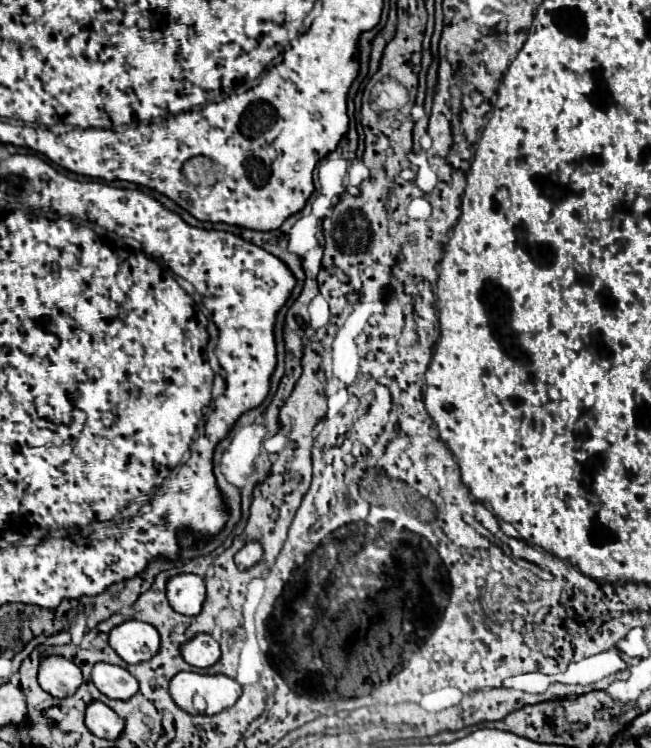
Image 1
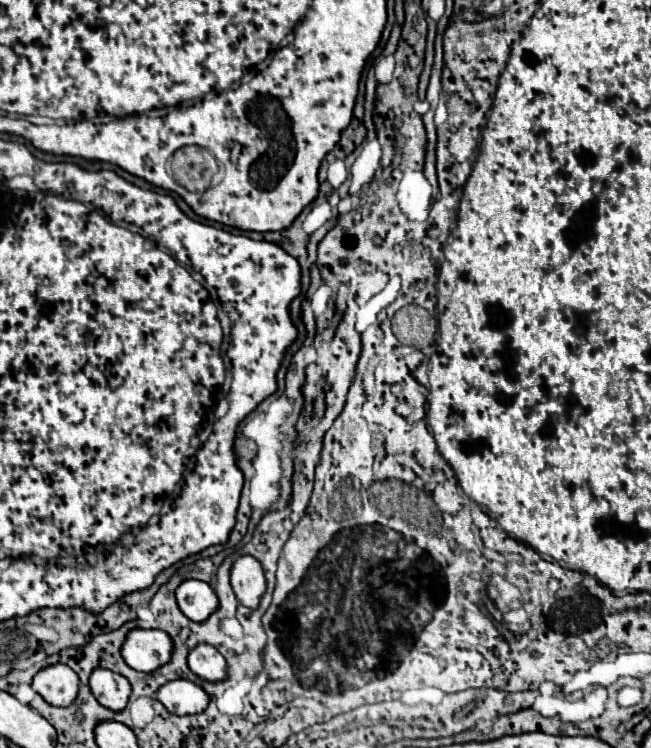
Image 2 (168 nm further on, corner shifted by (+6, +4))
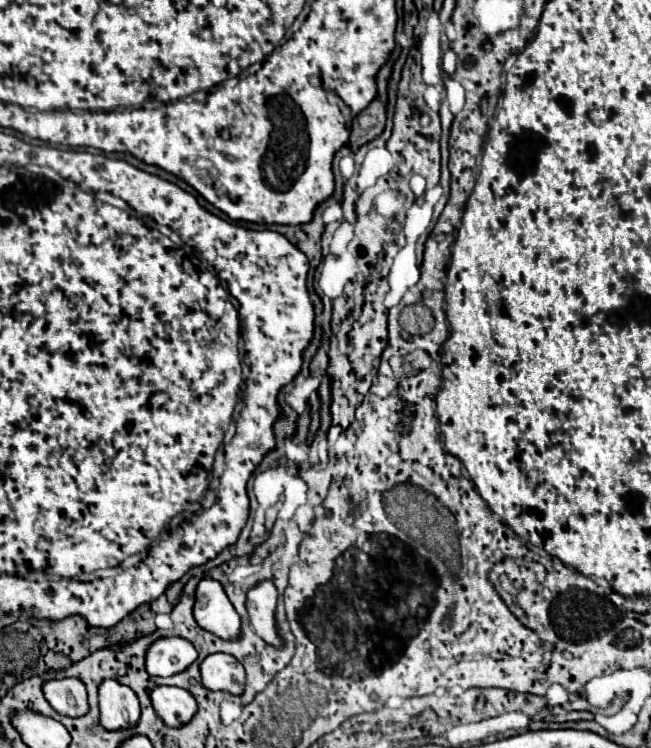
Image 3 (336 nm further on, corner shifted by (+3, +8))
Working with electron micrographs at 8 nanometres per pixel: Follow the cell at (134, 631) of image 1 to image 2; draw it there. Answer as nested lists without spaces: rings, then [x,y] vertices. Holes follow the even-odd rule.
[[[132,629],[128,631],[120,653],[128,667],[150,673],[168,663],[172,653],[172,639],[160,629]]]

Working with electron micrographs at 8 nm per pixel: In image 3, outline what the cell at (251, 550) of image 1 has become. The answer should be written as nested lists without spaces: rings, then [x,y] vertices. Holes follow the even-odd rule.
[[[261,581],[257,587],[249,589],[247,611],[249,611],[249,619],[255,633],[267,645],[281,647],[283,639],[279,637],[279,631],[277,631],[275,609],[277,609],[277,589],[271,581]]]

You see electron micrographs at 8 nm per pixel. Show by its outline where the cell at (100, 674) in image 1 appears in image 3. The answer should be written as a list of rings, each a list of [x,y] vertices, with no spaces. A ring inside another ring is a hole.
[[[103,681],[99,687],[99,709],[101,709],[101,727],[105,731],[117,731],[135,727],[141,715],[139,699],[127,685],[119,685],[117,681]]]

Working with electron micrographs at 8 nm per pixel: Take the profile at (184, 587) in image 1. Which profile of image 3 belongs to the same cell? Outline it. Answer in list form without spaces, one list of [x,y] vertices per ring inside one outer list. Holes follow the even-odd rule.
[[[201,579],[193,615],[205,631],[225,641],[237,641],[241,635],[241,617],[237,615],[223,587],[215,579]]]

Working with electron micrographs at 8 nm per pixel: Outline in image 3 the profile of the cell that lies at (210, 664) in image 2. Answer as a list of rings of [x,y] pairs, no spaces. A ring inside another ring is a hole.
[[[215,653],[201,663],[203,685],[209,691],[227,691],[231,695],[241,695],[245,689],[245,669],[235,657],[225,653]]]

